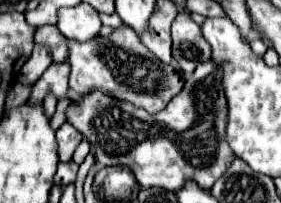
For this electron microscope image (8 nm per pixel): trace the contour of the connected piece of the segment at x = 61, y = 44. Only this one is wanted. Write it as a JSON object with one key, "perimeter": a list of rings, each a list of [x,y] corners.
{"perimeter":[[[56,25],[38,27],[36,33],[34,33],[34,41],[40,43],[40,45],[46,45],[52,51],[52,59],[56,63],[68,59],[68,43],[66,43],[66,37],[56,29]]]}

